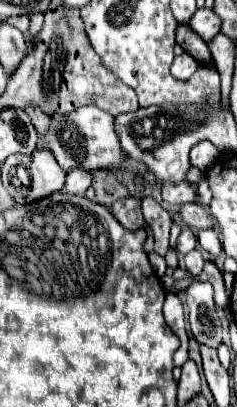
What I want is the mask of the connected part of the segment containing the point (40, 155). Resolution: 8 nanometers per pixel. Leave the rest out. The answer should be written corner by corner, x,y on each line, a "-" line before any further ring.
36,149
32,155
28,155
26,167
30,171
30,187
28,187
28,195
26,195
28,203
48,197
56,191
62,191
66,173
56,163
52,151

